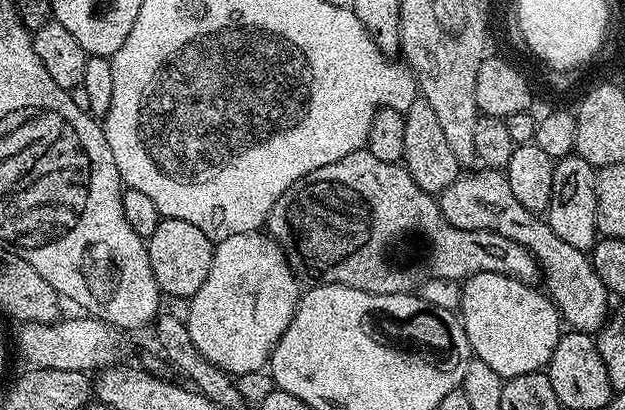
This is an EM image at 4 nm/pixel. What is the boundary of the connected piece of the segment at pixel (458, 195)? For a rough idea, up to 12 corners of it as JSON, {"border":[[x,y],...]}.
{"border":[[480,168],[438,194],[453,227],[521,243],[572,330],[598,334],[609,294],[591,258]]}

